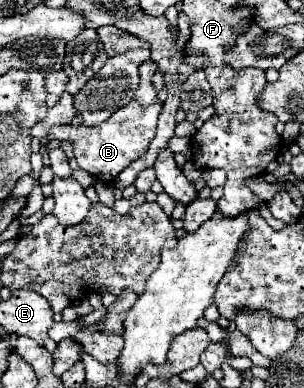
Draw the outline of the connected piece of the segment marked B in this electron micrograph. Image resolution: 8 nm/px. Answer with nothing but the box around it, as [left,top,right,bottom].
[48,60,162,182]

